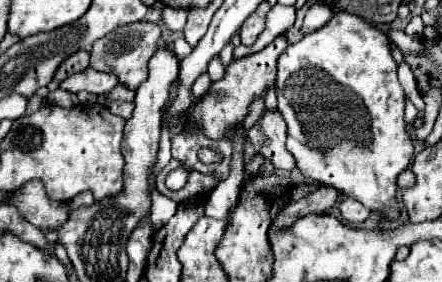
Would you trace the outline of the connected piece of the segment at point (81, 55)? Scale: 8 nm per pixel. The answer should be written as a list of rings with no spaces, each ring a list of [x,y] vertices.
[[[78,51],[78,53],[74,53],[72,57],[68,57],[68,59],[58,67],[58,71],[56,71],[54,79],[64,81],[64,79],[68,79],[68,75],[74,75],[74,73],[86,71],[86,69],[90,67],[88,57],[90,57],[90,53],[88,53],[88,51]]]

